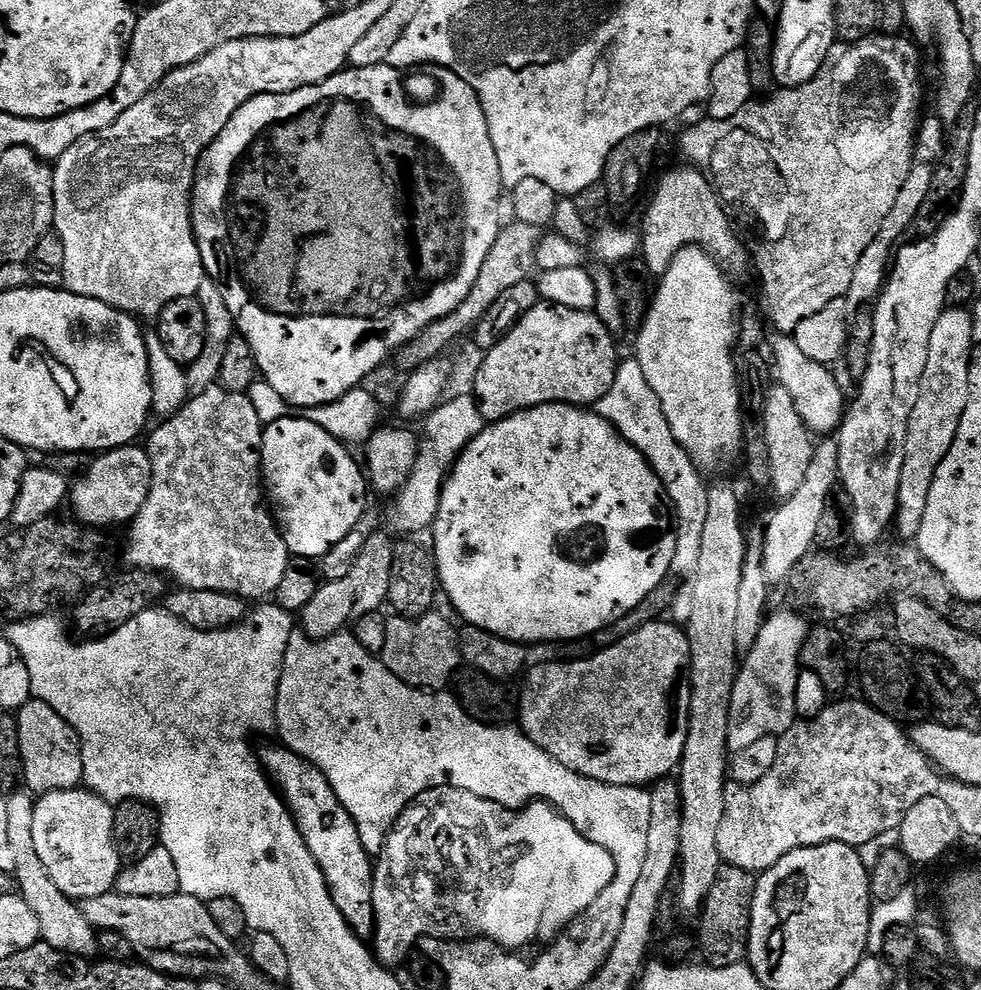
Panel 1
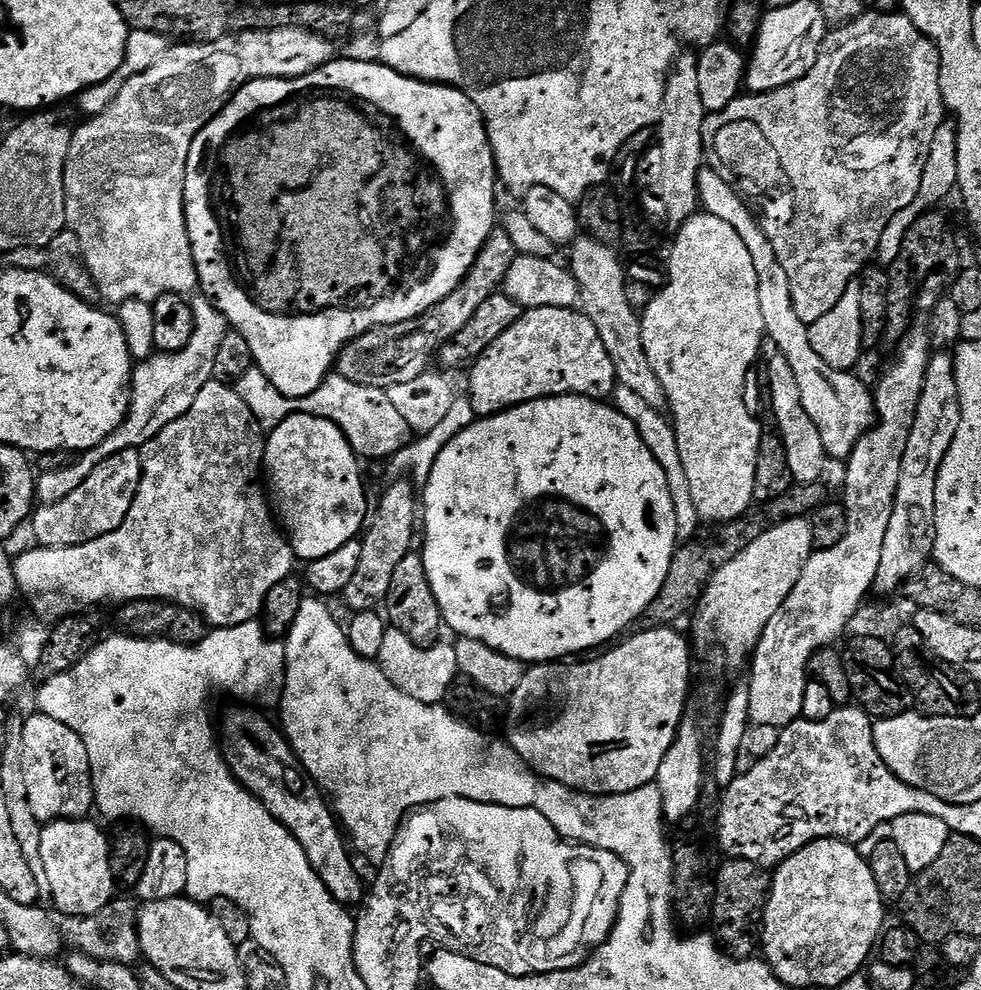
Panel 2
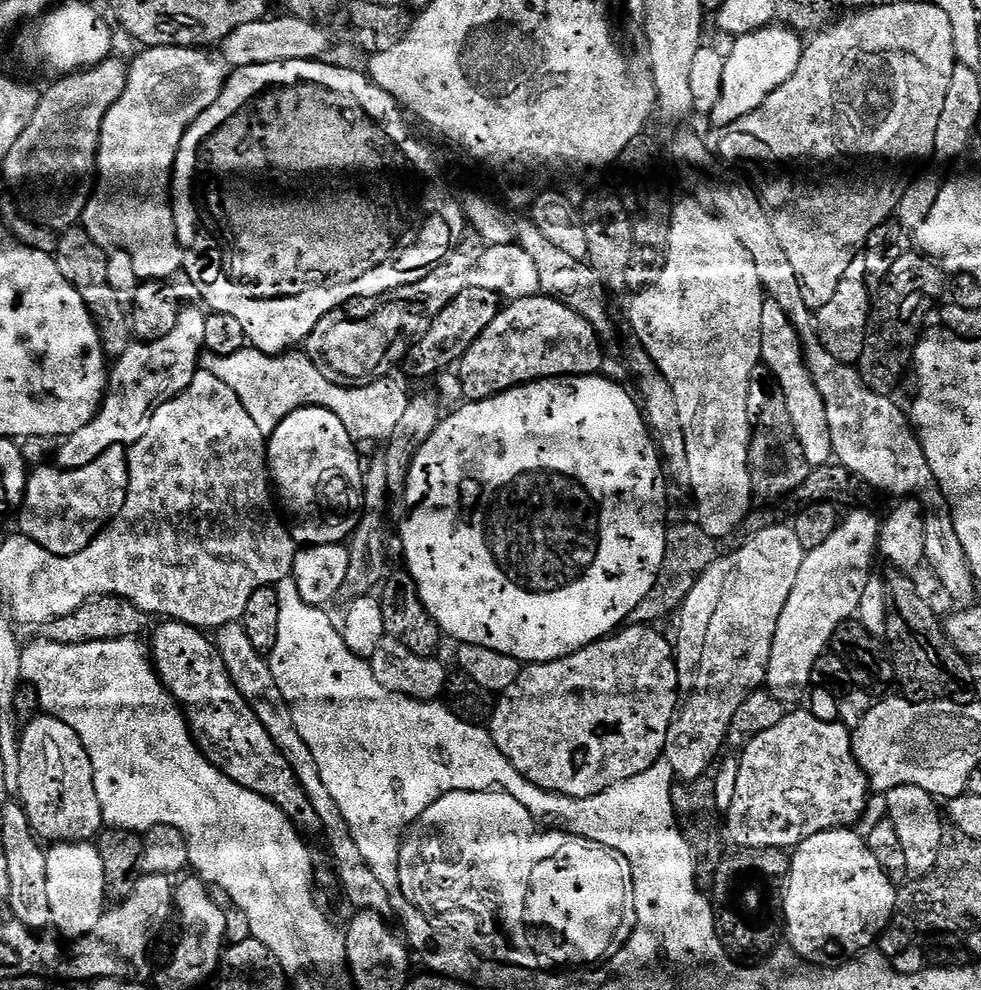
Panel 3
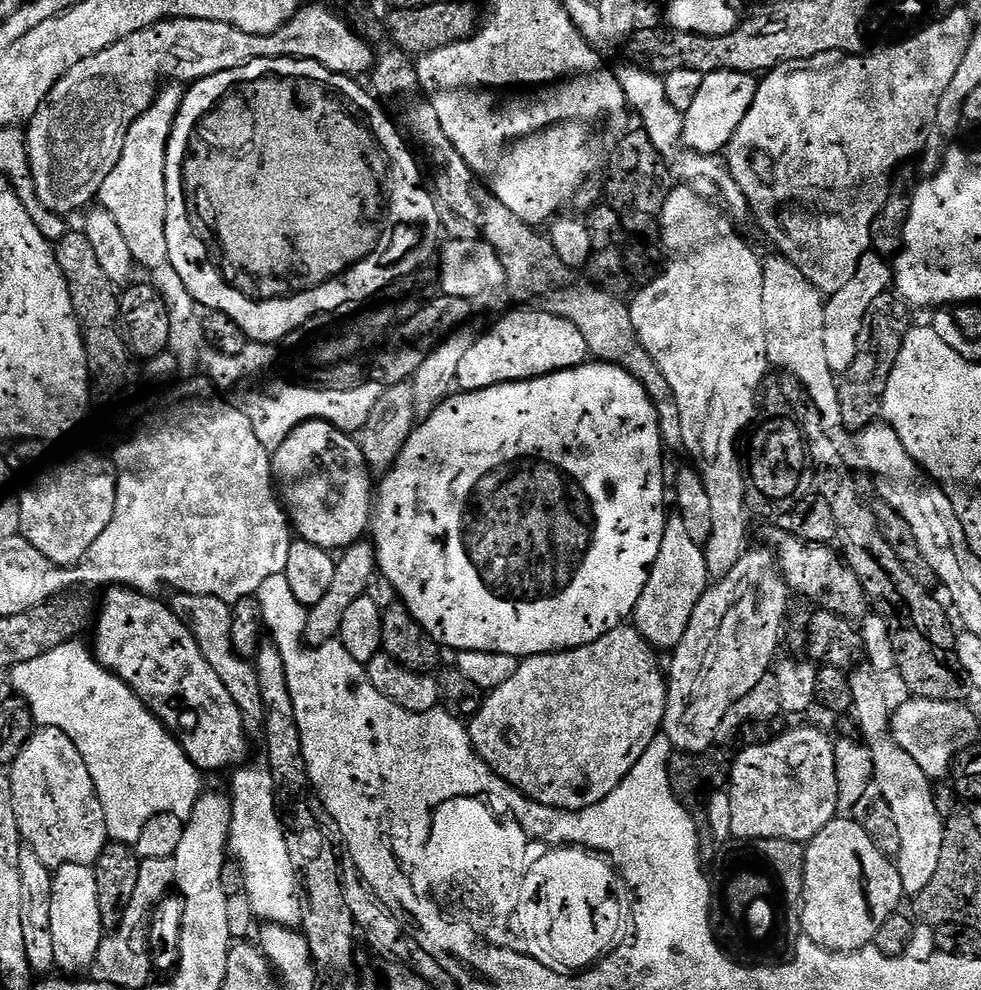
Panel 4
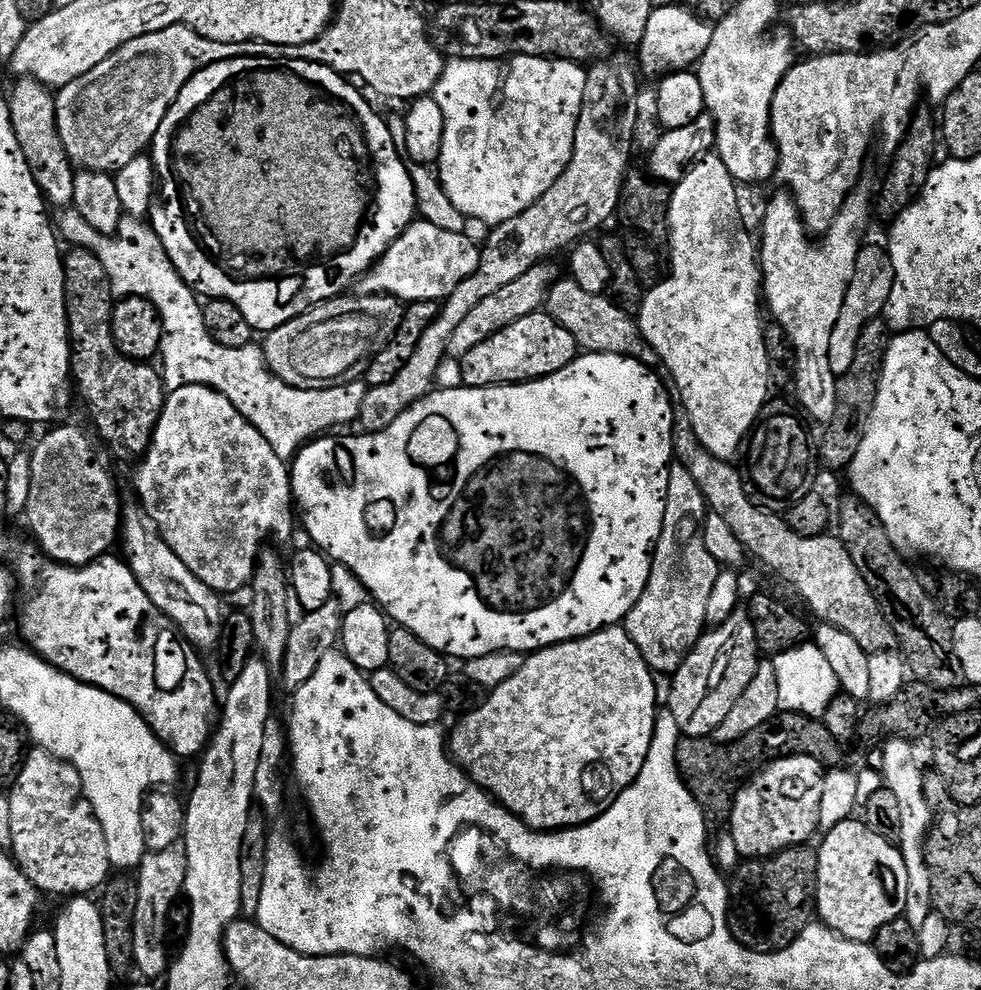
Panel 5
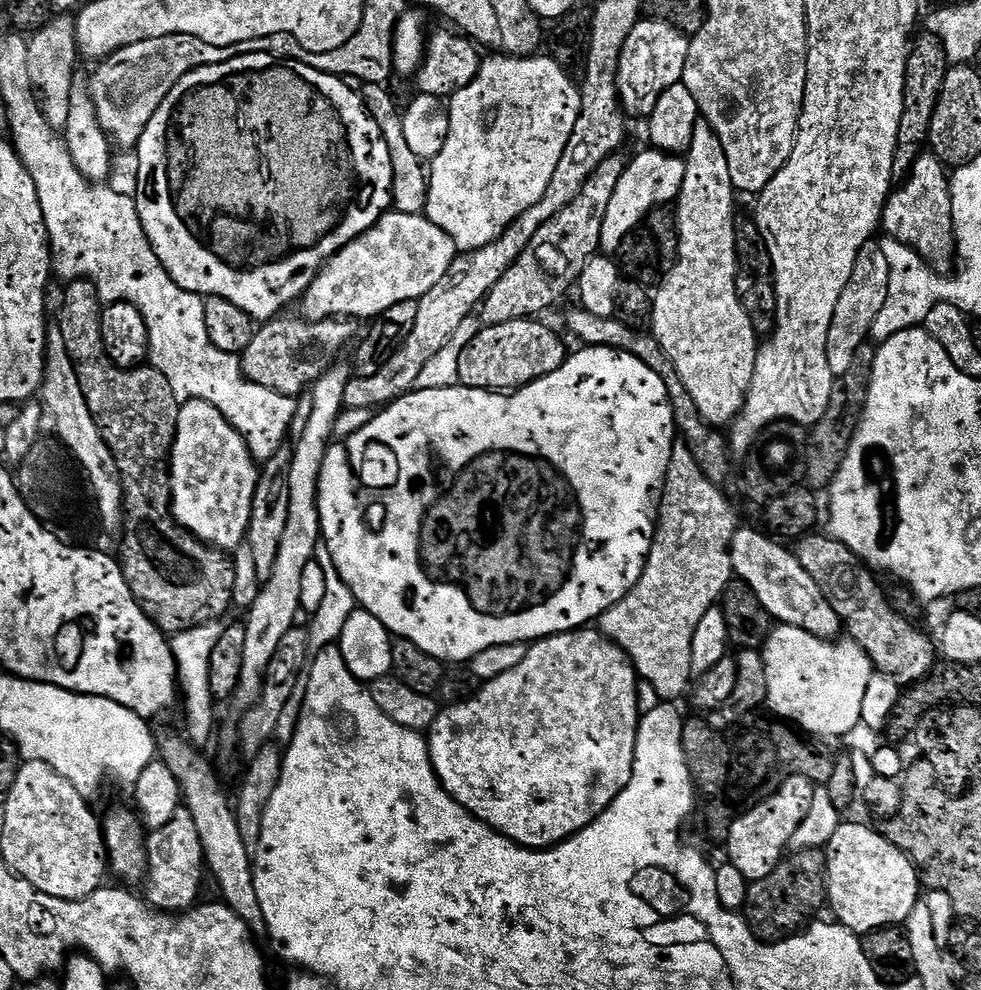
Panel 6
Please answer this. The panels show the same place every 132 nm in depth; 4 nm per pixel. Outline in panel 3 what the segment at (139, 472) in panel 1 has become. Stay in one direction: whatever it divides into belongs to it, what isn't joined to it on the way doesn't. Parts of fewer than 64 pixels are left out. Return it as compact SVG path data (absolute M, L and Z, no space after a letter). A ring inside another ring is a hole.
M119 444L102 454L90 466L66 472L59 466L31 469L24 507L18 517L19 531L55 556L78 554L99 532L112 523L126 502L128 453Z

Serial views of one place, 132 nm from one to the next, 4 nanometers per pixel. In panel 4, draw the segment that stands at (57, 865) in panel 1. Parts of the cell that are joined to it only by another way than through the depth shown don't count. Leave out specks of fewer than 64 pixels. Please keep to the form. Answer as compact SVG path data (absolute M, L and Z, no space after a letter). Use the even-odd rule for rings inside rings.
M67 864L55 869L50 902L50 934L54 938L56 968L64 974L84 974L96 960L98 946L106 935L98 914L96 873L89 866Z

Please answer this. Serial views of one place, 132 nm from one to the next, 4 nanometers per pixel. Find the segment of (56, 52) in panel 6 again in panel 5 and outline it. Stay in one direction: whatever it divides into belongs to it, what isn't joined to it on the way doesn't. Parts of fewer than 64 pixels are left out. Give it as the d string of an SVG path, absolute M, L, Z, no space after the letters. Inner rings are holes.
M20 78L15 81L12 92L8 96L12 129L18 138L18 146L22 146L24 161L30 166L34 178L38 182L45 201L53 209L64 210L72 204L74 198L74 178L76 172L69 160L62 140L58 138L56 129L56 97L48 85L31 78Z

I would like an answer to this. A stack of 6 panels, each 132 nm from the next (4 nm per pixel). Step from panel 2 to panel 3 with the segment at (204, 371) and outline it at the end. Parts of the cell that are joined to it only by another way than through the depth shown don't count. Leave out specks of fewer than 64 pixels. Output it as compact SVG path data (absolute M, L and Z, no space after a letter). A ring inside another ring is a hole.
M185 307L178 318L178 326L174 326L174 330L166 334L166 338L149 344L134 342L126 350L126 354L117 357L111 365L108 390L98 414L82 430L67 437L57 447L55 463L64 471L73 472L90 466L90 462L94 462L114 446L137 444L152 413L192 385L202 364L207 321L205 313L200 313L196 308Z

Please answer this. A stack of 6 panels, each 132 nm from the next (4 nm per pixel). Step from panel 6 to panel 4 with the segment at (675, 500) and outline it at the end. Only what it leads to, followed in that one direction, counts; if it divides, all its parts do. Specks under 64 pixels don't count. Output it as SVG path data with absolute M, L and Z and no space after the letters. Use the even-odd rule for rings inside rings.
M679 514L669 515L664 521L662 546L658 550L658 558L654 558L654 566L636 603L634 626L653 649L675 650L690 626L694 608L698 606L698 602L709 587L710 577L704 548L690 539L690 534Z

